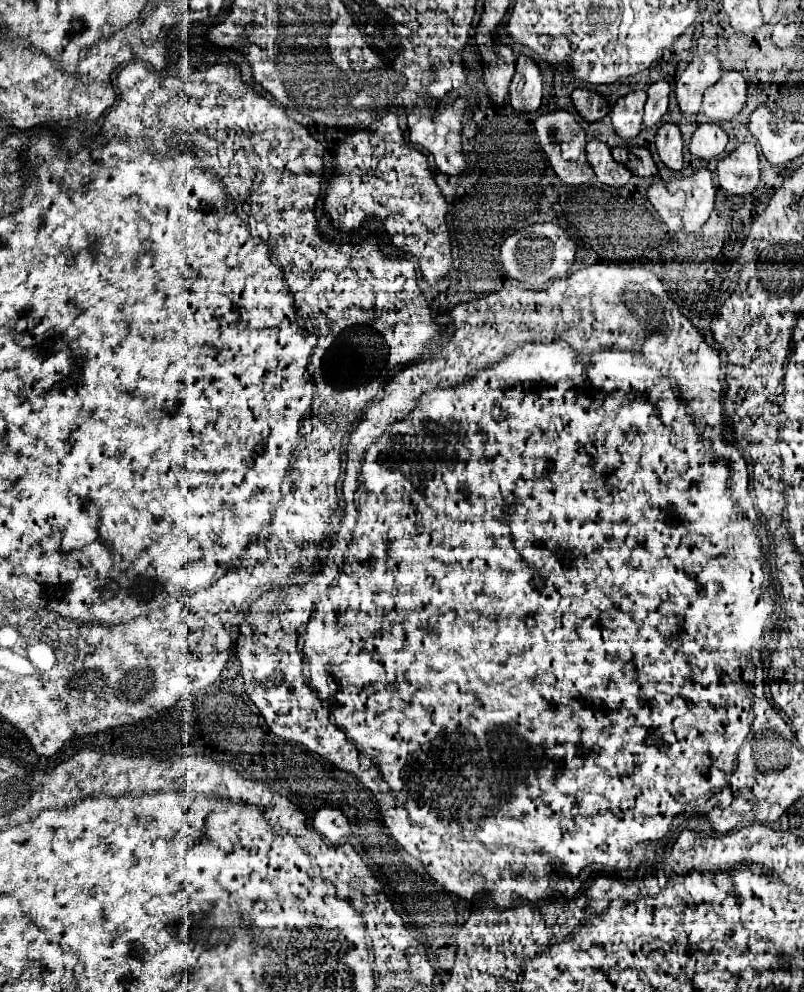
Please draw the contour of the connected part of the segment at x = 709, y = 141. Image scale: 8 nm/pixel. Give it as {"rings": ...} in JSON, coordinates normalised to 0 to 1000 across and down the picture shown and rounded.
{"rings":[[[876,124],[863,132],[856,150],[866,160],[886,162],[900,154],[903,144],[905,144],[905,136],[893,126]]]}

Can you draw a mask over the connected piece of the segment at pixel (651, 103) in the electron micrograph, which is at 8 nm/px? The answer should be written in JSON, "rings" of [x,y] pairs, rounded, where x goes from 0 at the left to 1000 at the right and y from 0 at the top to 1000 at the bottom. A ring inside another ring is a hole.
{"rings":[[[818,82],[806,88],[806,102],[801,108],[801,122],[799,128],[801,132],[816,130],[823,116],[831,112],[831,94],[833,94],[833,84],[831,82]]]}

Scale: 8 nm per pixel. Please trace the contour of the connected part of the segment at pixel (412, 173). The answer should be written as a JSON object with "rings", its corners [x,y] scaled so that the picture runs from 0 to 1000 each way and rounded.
{"rings":[[[490,114],[465,122],[458,130],[448,130],[435,134],[415,156],[418,174],[408,184],[405,199],[400,213],[410,219],[410,225],[425,233],[443,233],[450,229],[455,221],[473,221],[478,229],[478,237],[483,245],[512,259],[522,265],[524,278],[535,289],[540,289],[547,281],[555,281],[560,275],[562,263],[562,247],[560,247],[560,233],[555,225],[557,205],[540,184],[537,172],[532,168],[532,158],[520,152],[510,142],[502,140],[502,134],[495,126],[495,118]]]}

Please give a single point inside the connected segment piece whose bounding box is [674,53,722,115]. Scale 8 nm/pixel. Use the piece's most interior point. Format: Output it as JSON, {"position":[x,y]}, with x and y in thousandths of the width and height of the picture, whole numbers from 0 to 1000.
{"position":[876,72]}

